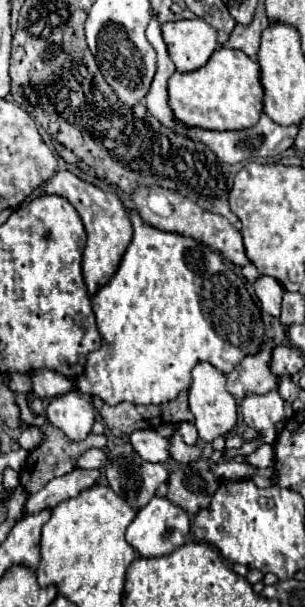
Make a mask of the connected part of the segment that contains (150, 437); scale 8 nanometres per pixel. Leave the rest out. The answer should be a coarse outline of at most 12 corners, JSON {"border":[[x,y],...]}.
{"border":[[151,429],[133,431],[129,443],[145,461],[167,463],[167,439]]}

